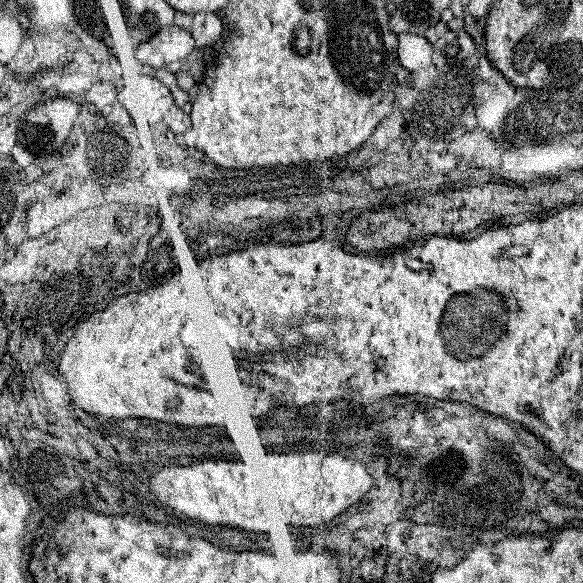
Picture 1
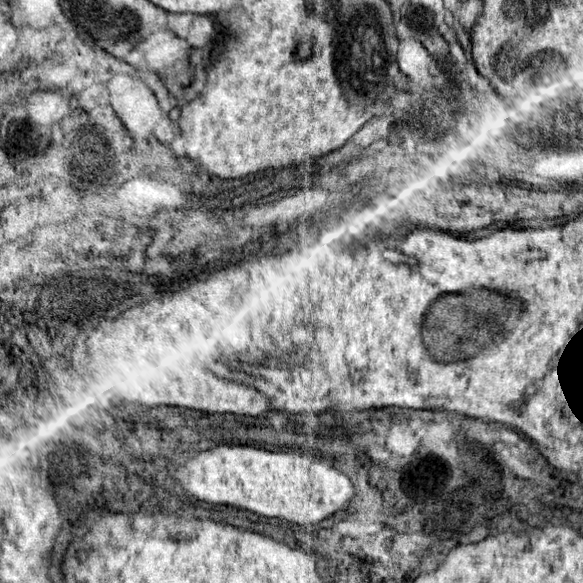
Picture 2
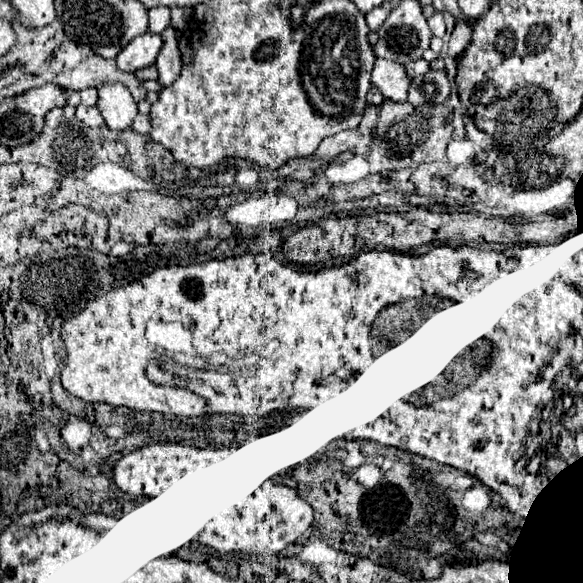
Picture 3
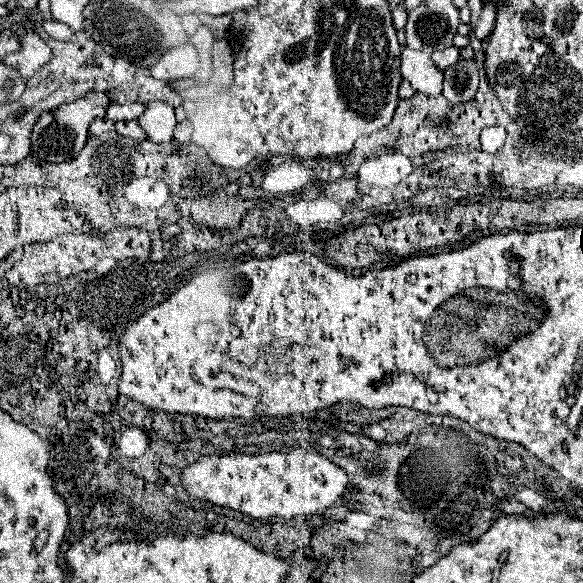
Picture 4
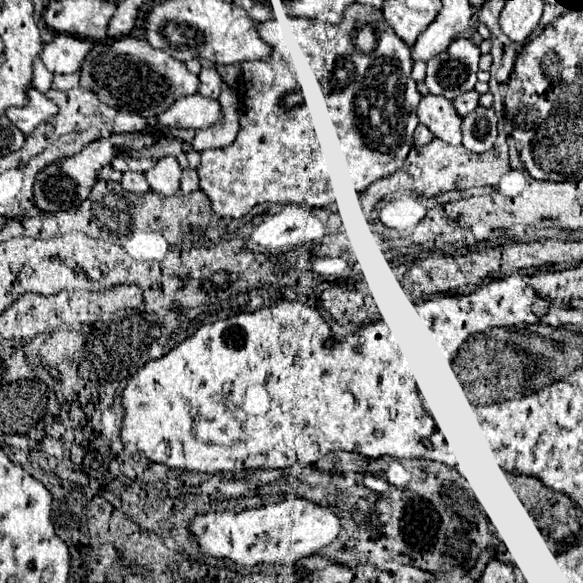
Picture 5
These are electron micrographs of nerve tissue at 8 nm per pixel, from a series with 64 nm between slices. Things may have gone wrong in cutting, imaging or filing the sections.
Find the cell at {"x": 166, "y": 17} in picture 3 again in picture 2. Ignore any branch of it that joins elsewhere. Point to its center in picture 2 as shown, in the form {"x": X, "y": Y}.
{"x": 179, "y": 25}

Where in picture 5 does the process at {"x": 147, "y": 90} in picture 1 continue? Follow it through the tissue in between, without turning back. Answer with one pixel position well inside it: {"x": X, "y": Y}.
{"x": 165, "y": 178}

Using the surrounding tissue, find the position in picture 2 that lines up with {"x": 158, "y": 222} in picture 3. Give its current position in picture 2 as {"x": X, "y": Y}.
{"x": 202, "y": 239}

